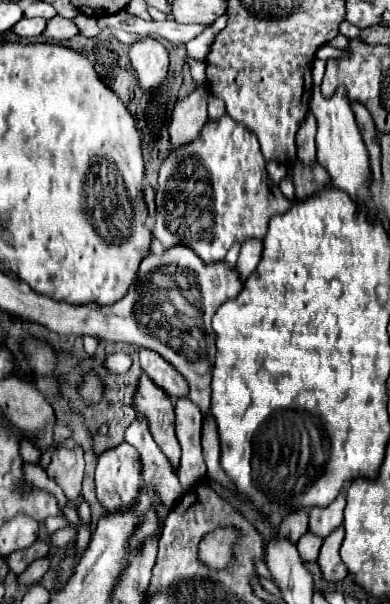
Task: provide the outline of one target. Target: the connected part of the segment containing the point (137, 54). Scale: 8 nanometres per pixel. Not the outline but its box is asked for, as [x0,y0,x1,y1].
[130,38,168,90]

